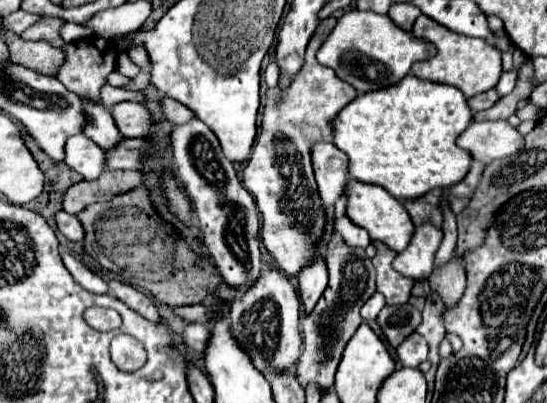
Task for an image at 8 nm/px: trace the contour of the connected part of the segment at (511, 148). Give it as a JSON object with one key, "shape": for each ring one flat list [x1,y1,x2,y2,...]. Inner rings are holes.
{"shape":[[505,120,473,122,457,138,457,146,469,150,471,158,481,164,509,158,523,146,523,136]]}

